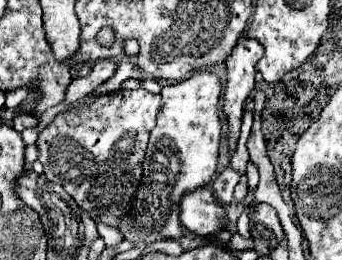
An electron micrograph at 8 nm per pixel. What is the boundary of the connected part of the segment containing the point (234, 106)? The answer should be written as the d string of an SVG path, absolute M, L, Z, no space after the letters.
M242 35L226 59L228 67L228 83L224 93L224 113L230 119L230 151L236 149L240 121L244 113L244 101L254 89L254 75L256 75L256 63L264 55L264 47L260 41L250 39L248 35Z

